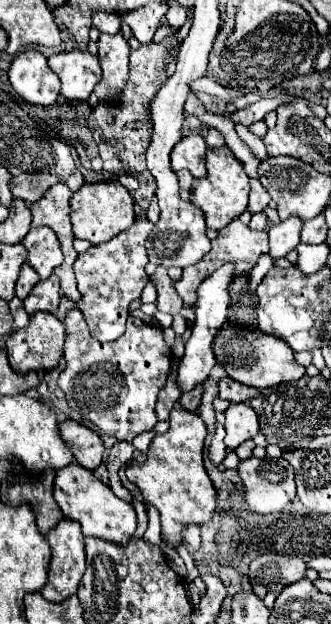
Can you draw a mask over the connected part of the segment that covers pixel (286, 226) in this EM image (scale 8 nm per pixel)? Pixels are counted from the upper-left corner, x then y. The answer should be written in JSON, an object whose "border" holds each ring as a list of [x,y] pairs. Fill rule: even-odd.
{"border":[[[289,217],[287,221],[281,221],[269,229],[269,255],[273,261],[279,257],[285,257],[291,249],[299,245],[299,233],[301,233],[301,219]]]}

